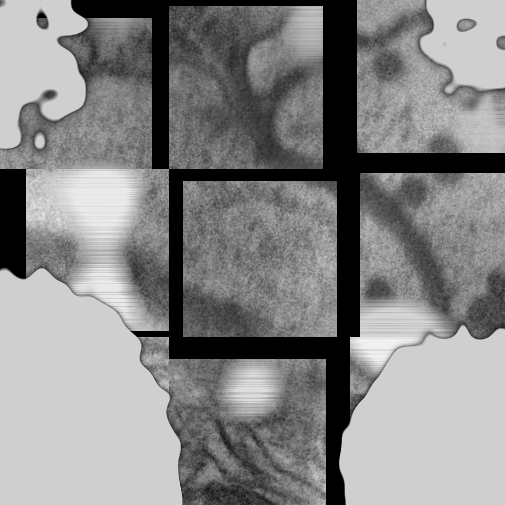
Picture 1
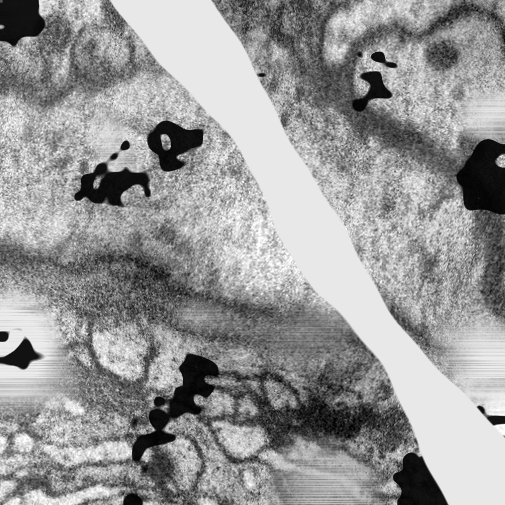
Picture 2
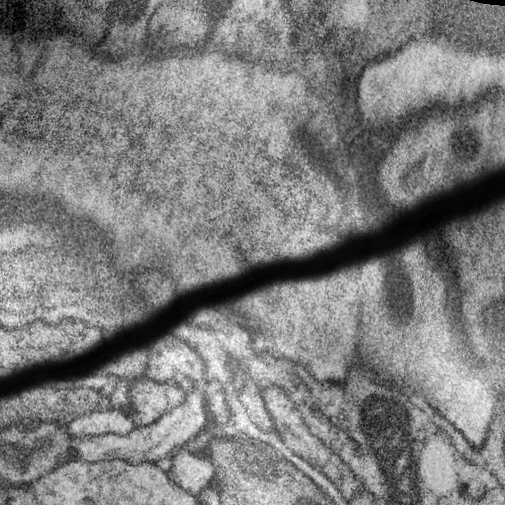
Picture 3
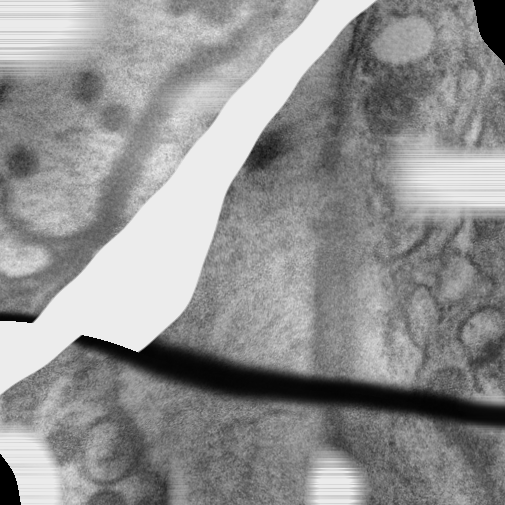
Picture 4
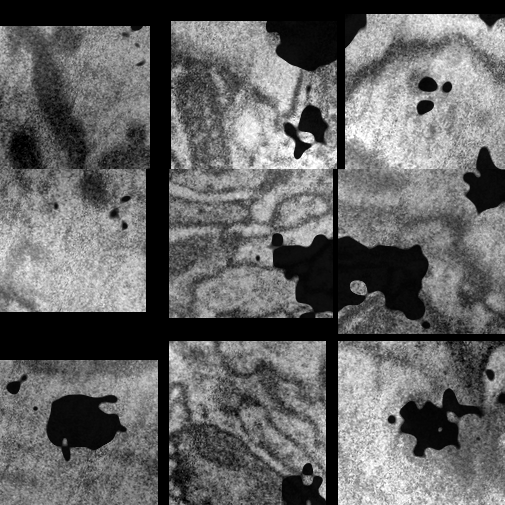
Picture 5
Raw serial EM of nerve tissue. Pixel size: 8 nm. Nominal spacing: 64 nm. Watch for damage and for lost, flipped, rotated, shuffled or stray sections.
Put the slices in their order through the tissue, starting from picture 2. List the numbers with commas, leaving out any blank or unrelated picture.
2, 4, 1, 3, 5

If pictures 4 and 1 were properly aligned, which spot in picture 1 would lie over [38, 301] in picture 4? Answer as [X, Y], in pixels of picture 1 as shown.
[219, 70]

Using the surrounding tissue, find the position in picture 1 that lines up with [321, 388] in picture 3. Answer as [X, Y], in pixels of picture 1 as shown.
[282, 422]

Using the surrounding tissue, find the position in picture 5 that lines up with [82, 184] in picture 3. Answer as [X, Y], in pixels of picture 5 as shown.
[30, 503]

